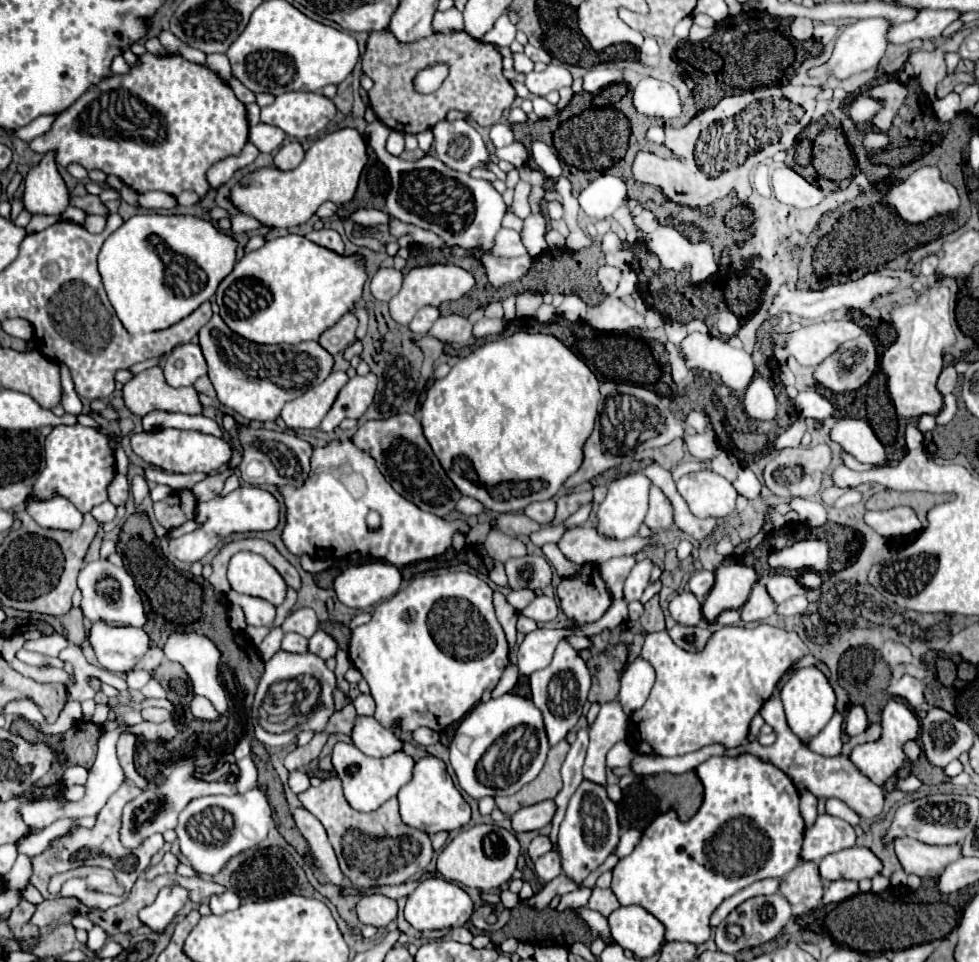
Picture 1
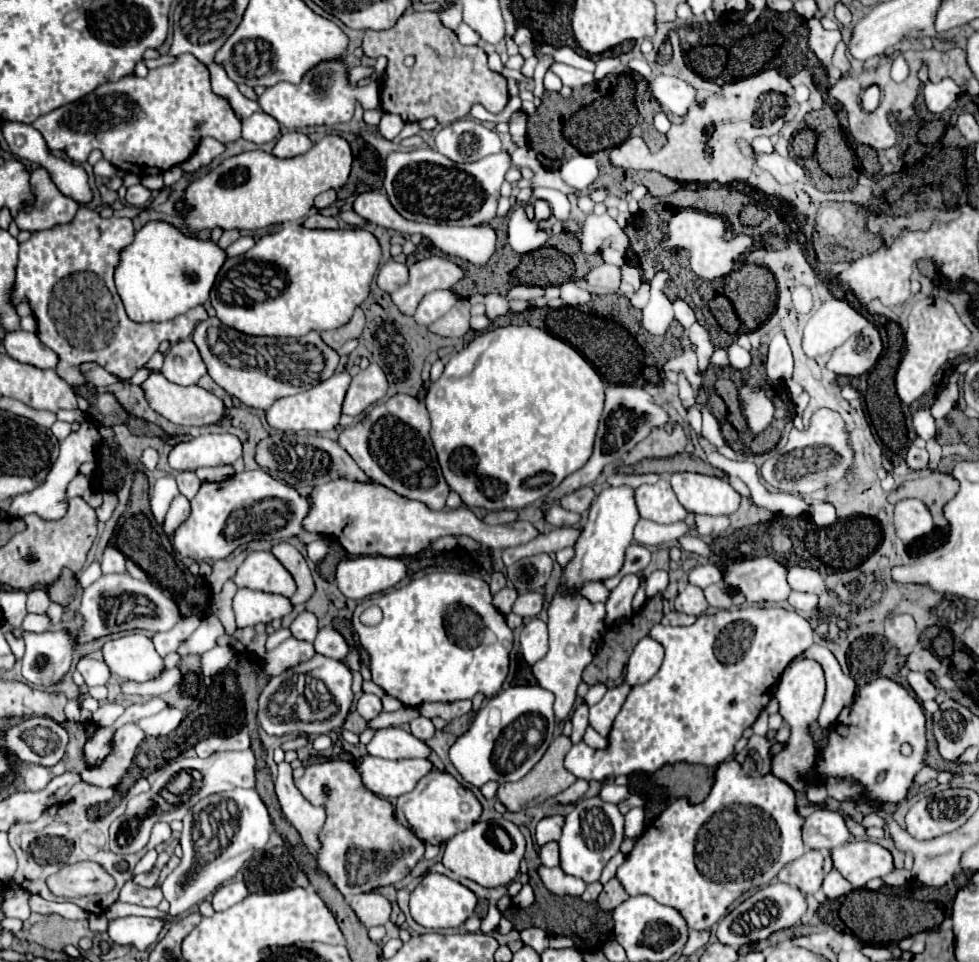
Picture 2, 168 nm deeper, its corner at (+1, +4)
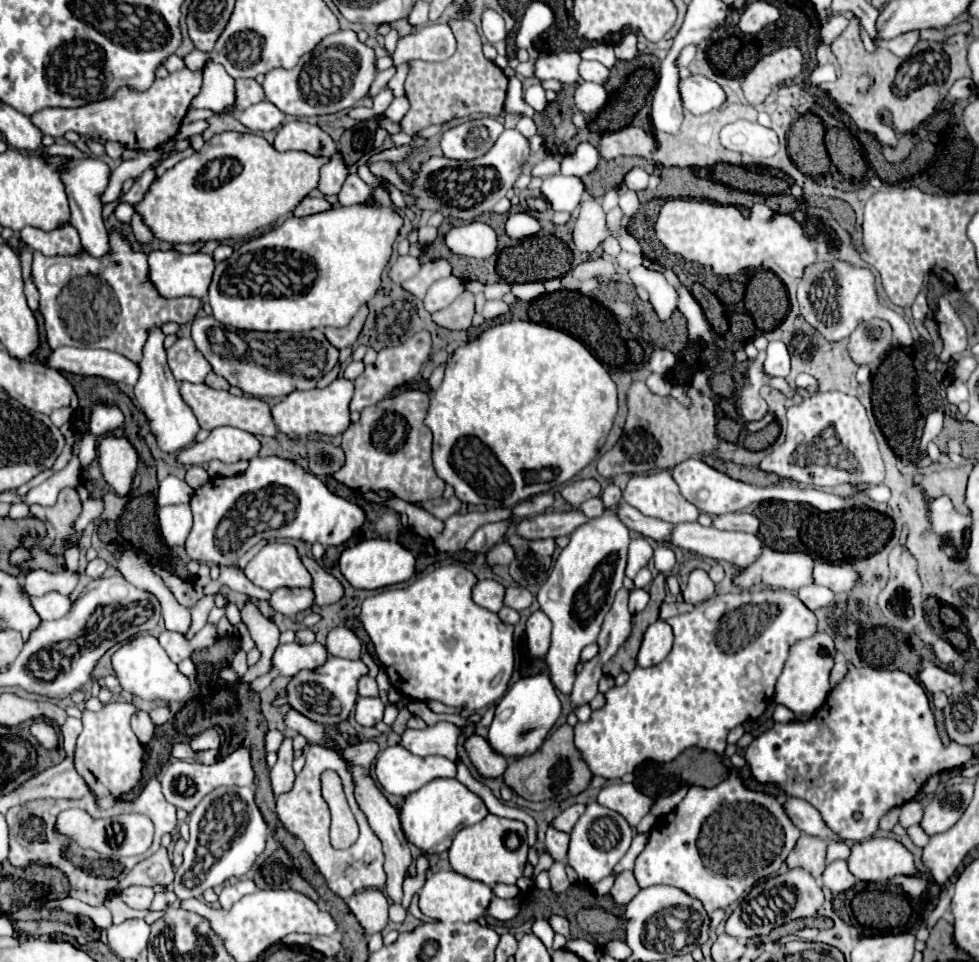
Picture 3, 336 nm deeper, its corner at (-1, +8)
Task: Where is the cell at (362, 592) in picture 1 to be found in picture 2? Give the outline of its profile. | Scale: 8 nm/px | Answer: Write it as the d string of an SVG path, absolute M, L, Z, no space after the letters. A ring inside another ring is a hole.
M358 556L358 558L348 558L338 564L336 570L336 584L340 592L346 598L352 600L364 600L370 594L388 590L396 586L402 578L406 576L406 564L400 558L388 558L388 556Z

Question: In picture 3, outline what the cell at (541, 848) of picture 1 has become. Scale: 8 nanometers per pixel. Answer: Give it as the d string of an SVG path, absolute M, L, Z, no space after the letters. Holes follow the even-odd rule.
M574 804L574 806L562 810L562 812L550 822L550 826L556 828L556 830L560 830L560 832L570 832L572 826L576 824L576 820L580 818L580 814L584 812L584 808L586 808L584 804Z

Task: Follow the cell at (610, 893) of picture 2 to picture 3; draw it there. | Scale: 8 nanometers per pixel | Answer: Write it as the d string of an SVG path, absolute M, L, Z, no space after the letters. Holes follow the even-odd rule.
M626 870L616 876L616 882L610 890L610 896L614 898L616 904L628 904L638 892L640 892L640 888L636 884L636 878L632 876L632 870Z

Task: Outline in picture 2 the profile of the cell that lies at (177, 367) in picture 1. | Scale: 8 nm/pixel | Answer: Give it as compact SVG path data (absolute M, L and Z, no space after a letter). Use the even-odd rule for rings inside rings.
M188 338L168 350L160 372L174 384L192 386L206 374L206 364L200 358L196 344Z

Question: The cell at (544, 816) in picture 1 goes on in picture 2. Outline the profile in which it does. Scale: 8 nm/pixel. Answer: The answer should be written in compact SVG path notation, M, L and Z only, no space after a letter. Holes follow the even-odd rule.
M578 780L578 782L574 782L568 790L560 792L560 794L556 796L556 800L560 800L560 804L576 802L576 800L580 800L580 798L586 794L586 790L588 790L588 782L586 782L586 780Z

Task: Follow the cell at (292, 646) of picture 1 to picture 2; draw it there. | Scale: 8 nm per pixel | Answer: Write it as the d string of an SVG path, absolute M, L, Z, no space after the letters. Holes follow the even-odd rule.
M288 638L278 648L268 650L264 656L264 672L268 676L278 676L286 668L294 668L300 662L306 662L314 656L314 646L310 642L302 642L296 638Z

